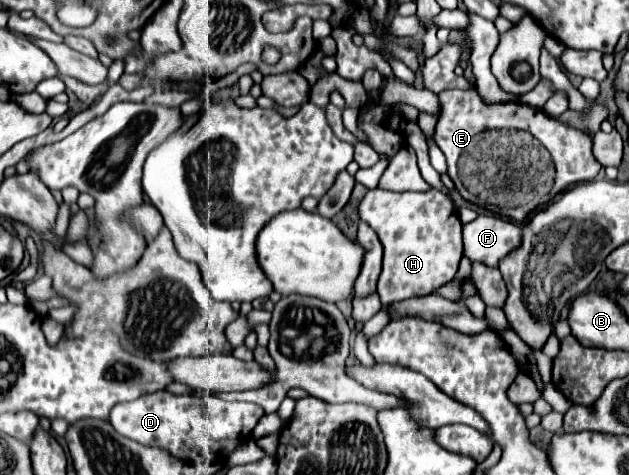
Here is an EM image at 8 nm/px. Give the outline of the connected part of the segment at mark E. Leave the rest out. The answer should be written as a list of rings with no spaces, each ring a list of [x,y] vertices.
[[[448,90],[448,98],[440,98],[440,102],[442,114],[434,140],[446,154],[450,178],[462,198],[488,210],[498,210],[502,216],[526,222],[532,212],[552,202],[566,188],[594,180],[602,168],[592,154],[592,138],[588,134],[548,116],[540,108],[522,102],[484,104],[478,94],[464,90]]]

